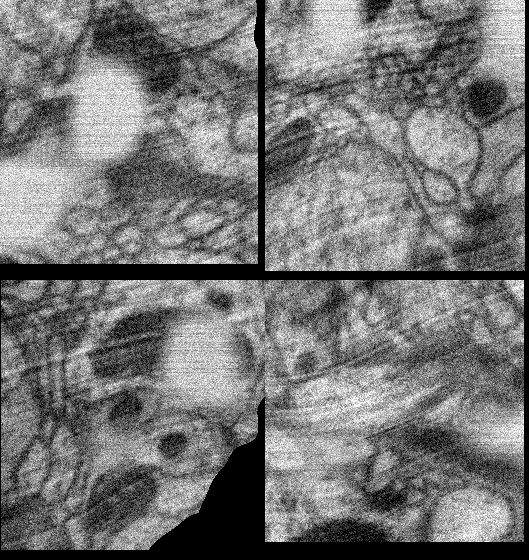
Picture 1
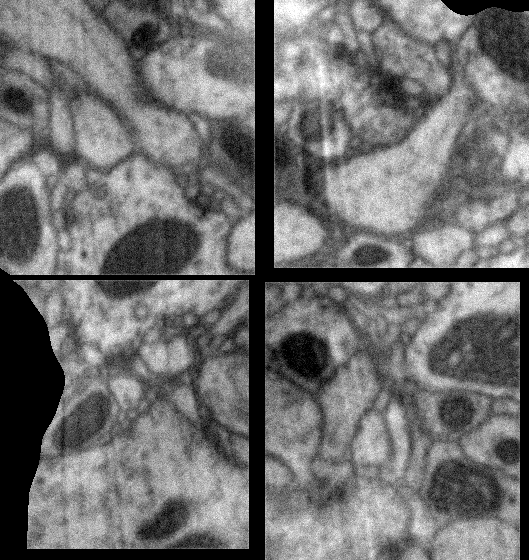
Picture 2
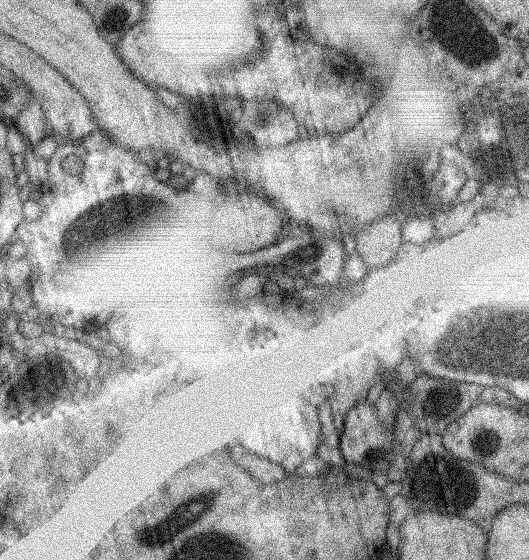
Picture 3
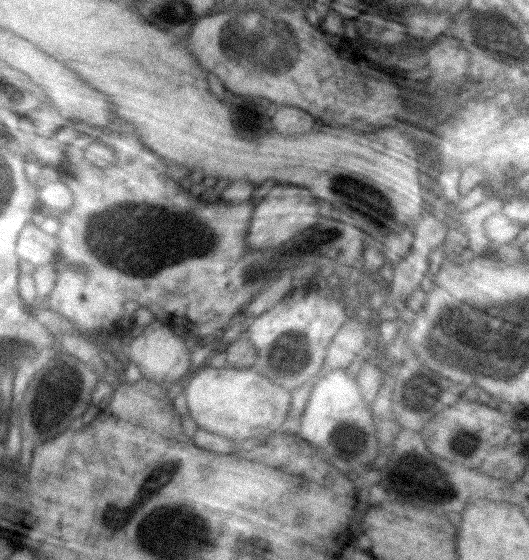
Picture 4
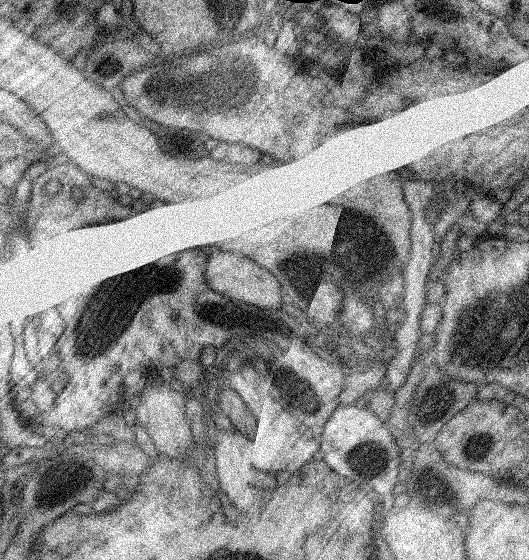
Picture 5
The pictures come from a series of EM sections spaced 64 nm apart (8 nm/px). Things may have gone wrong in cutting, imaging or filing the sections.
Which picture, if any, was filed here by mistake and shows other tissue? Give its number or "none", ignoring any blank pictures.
none

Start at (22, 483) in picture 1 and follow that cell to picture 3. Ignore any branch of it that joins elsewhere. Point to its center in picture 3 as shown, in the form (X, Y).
(362, 439)

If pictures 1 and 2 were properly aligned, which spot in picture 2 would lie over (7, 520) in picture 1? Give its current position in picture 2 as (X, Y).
(339, 499)

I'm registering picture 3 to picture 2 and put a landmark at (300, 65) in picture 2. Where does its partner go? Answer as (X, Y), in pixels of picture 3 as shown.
(252, 52)

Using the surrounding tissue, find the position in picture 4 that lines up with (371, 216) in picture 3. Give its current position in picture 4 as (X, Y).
(396, 206)

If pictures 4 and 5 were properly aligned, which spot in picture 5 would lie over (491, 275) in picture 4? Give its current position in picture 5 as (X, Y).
(489, 254)

